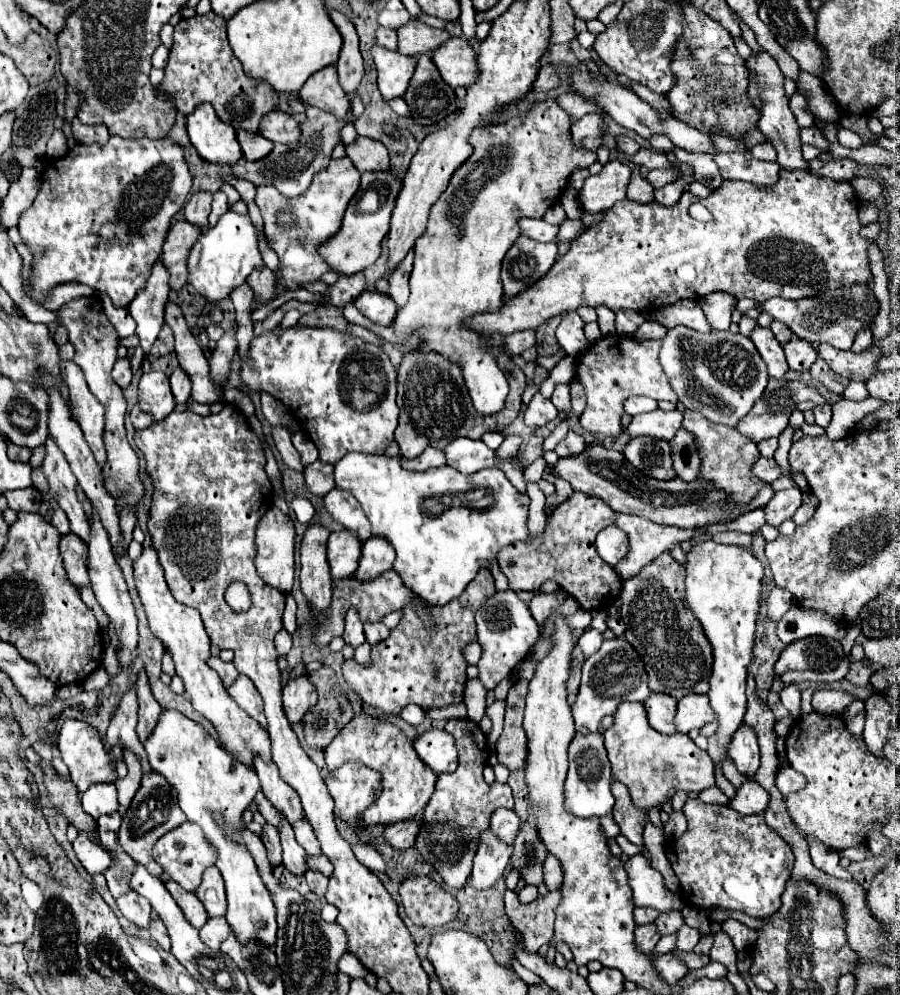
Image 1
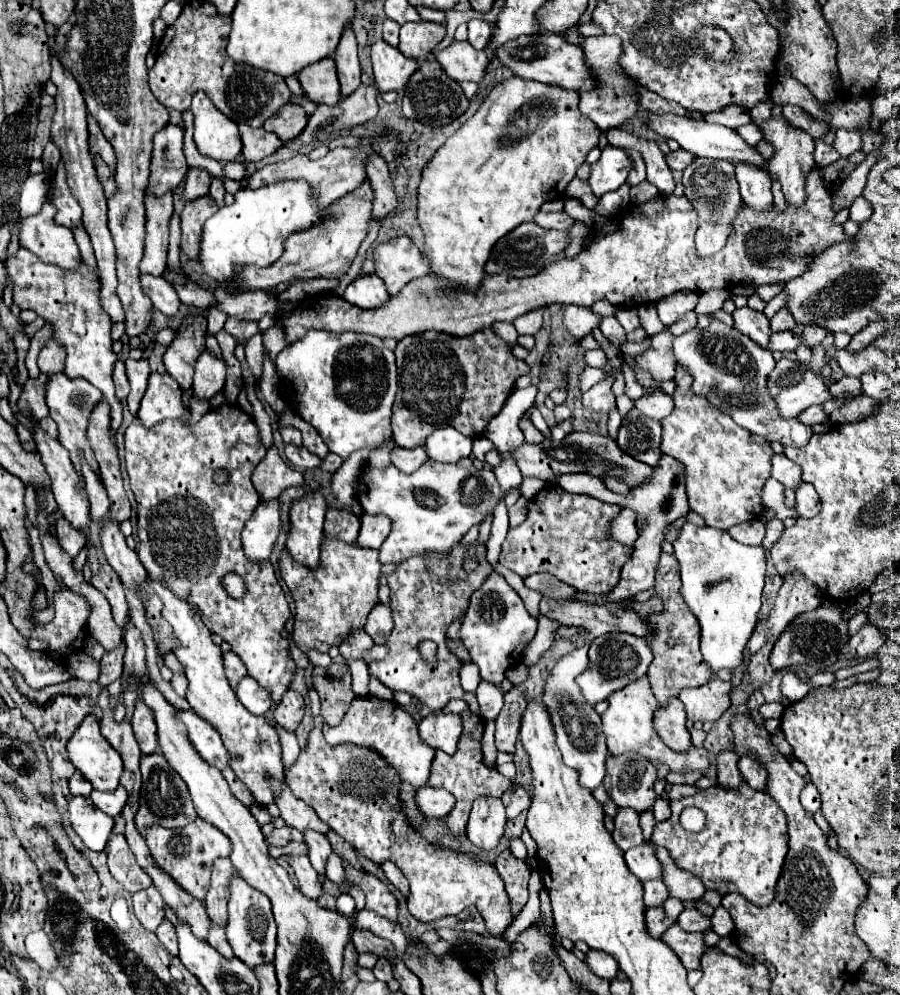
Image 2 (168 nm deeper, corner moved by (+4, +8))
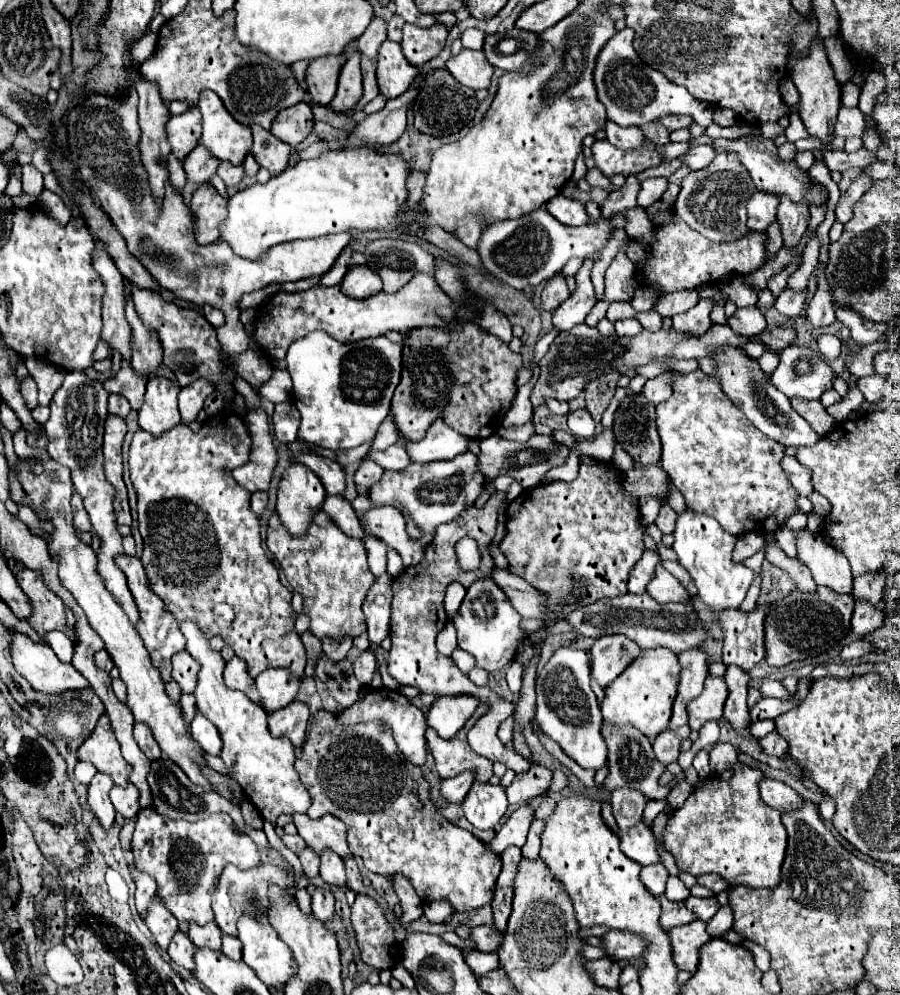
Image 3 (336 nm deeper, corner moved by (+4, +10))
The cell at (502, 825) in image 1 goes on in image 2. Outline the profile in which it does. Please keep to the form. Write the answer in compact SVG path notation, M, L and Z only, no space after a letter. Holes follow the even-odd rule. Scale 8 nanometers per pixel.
M512 785L512 787L504 793L502 801L504 801L504 805L506 805L506 817L508 817L508 819L514 819L516 815L520 815L522 811L526 811L526 809L530 807L532 797L530 797L530 793L528 793L524 787Z

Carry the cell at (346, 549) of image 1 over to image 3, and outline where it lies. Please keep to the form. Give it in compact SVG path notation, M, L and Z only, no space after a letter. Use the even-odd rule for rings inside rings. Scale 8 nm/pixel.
M328 495L324 505L322 505L322 511L326 515L330 515L330 519L340 527L342 533L346 533L348 537L364 537L364 529L354 513L354 509L350 507L350 503L342 497L342 495Z

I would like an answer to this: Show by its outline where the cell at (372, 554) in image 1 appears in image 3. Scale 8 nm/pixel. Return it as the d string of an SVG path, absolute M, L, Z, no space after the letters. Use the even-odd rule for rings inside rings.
M382 507L382 509L370 509L364 517L364 529L368 535L388 543L394 547L404 561L404 567L420 563L424 555L424 545L414 543L406 533L406 521L400 515L398 509Z

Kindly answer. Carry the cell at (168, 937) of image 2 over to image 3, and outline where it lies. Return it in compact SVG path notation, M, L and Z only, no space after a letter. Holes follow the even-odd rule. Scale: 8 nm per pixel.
M176 931L176 935L172 937L172 943L168 945L168 955L170 955L170 959L172 959L174 963L178 963L180 967L194 971L194 959L192 959L194 951L196 951L196 945L190 943L188 935L182 933L182 931Z

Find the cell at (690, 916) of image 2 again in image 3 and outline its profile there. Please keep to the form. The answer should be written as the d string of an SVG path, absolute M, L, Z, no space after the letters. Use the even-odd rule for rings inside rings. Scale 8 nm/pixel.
M688 897L686 901L684 901L684 905L688 907L688 911L692 911L698 919L702 919L702 921L710 921L714 915L716 915L716 911L718 911L718 901L716 899L696 899L696 897Z

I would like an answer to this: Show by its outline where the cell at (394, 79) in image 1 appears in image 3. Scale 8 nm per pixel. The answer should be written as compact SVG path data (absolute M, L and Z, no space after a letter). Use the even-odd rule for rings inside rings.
M384 41L378 53L376 75L378 75L380 93L386 99L394 99L408 91L408 87L418 75L418 69L410 65L408 59L402 55L400 43Z

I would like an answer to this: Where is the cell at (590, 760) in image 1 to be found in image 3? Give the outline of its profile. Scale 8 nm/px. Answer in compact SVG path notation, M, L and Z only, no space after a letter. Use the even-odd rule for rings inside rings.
M558 649L536 679L536 719L542 731L552 737L562 751L582 769L602 769L606 765L606 743L600 735L602 713L594 691L590 689L588 653L582 649Z

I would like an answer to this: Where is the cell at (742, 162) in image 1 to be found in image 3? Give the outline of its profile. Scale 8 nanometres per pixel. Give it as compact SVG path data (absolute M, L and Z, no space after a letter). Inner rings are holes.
M756 191L750 195L746 209L748 209L748 227L754 231L766 231L766 227L776 219L778 197L772 193Z

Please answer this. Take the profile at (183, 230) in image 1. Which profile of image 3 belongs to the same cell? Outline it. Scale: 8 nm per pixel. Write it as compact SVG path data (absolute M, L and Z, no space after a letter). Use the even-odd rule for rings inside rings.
M212 183L200 185L190 201L194 219L194 237L200 245L210 245L218 239L218 225L226 217L226 201Z

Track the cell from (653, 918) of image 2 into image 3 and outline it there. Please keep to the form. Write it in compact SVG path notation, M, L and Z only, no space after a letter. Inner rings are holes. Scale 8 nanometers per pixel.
M660 895L658 901L660 901L660 905L662 905L660 925L664 927L664 931L670 931L670 929L676 927L676 925L686 925L686 923L690 923L690 921L696 919L696 915L692 915L692 913L684 907L682 901L680 901L680 903L672 903L672 901L668 901L664 895Z

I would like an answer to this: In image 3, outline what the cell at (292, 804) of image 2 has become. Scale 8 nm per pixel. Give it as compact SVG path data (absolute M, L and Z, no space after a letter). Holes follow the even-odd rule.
M292 813L292 823L296 825L300 837L306 841L308 847L312 847L316 853L322 849L332 849L340 857L350 855L348 843L346 843L346 825L336 819L334 815L324 815L320 819L310 819L302 813Z

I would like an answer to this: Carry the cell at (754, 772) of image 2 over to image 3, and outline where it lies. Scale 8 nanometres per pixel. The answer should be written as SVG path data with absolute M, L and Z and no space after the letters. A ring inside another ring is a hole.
M764 777L760 781L760 795L762 795L766 805L770 805L778 811L796 809L796 807L802 805L802 797L792 787L788 787L786 783L774 781L770 777Z

